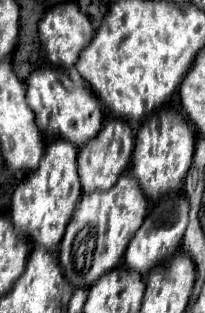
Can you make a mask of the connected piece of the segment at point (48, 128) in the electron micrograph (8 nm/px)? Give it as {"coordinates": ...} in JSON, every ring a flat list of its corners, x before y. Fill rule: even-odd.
{"coordinates":[[44,66,30,74,26,86,28,86,26,102,34,112,38,130,46,140,68,140,74,146,82,148,84,144,88,144,98,136,104,114,94,92,86,88,86,84,72,80,66,72,60,72,60,68]]}

